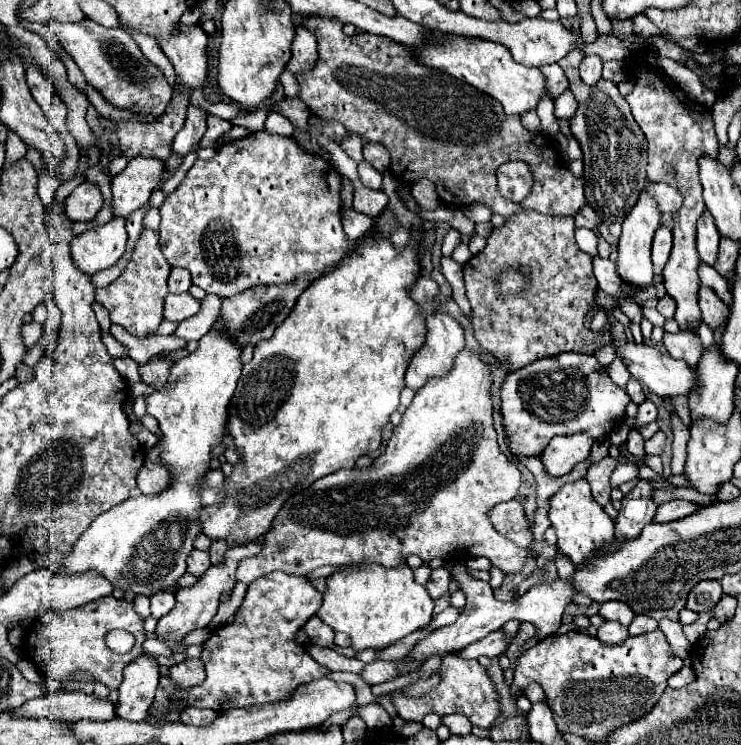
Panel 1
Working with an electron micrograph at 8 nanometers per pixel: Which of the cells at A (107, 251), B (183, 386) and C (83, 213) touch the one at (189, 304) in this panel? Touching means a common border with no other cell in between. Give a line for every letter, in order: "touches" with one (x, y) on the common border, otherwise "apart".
A: apart
B: apart
C: apart

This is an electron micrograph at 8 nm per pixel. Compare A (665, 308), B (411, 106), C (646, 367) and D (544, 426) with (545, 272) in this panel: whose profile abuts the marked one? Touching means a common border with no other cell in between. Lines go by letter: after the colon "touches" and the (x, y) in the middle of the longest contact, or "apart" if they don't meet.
A: apart
B: touches (541, 213)
C: touches (609, 334)
D: touches (551, 356)

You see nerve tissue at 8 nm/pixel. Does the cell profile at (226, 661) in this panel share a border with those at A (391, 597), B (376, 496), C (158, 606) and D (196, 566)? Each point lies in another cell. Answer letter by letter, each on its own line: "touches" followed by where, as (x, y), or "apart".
A: touches (321, 603)
B: touches (279, 571)
C: apart
D: apart

